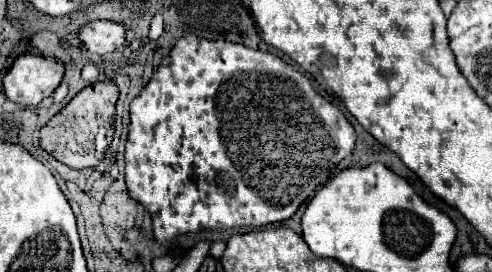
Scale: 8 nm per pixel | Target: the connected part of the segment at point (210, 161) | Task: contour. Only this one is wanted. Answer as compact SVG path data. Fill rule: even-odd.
M193 34L183 36L171 50L171 62L167 66L159 66L149 84L141 90L141 94L131 102L131 124L129 138L125 148L125 182L129 196L139 202L149 214L153 222L153 236L159 244L171 246L181 234L195 234L203 230L219 230L219 228L235 228L235 226L265 226L273 222L281 222L291 218L297 208L309 200L319 186L323 186L337 164L353 152L355 146L355 130L345 114L327 102L321 94L315 92L309 78L297 72L293 66L283 62L279 56L271 52L253 50L243 44L235 44L229 40L205 40Z

